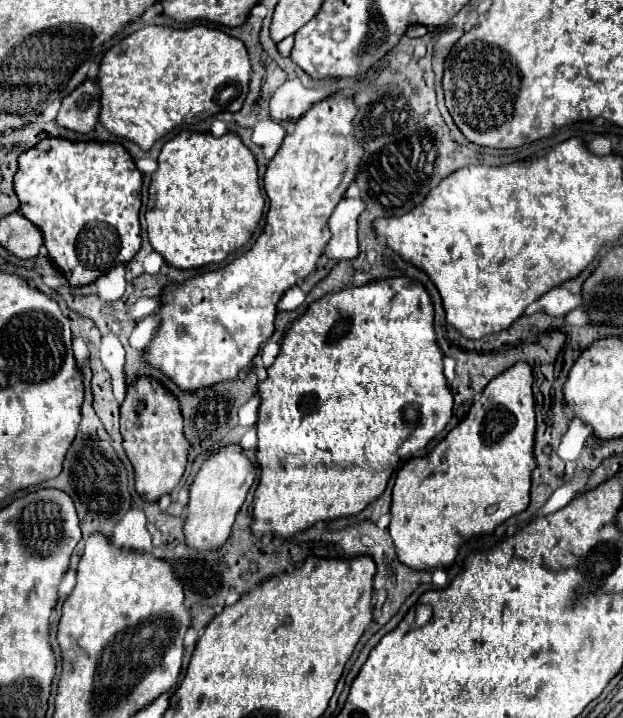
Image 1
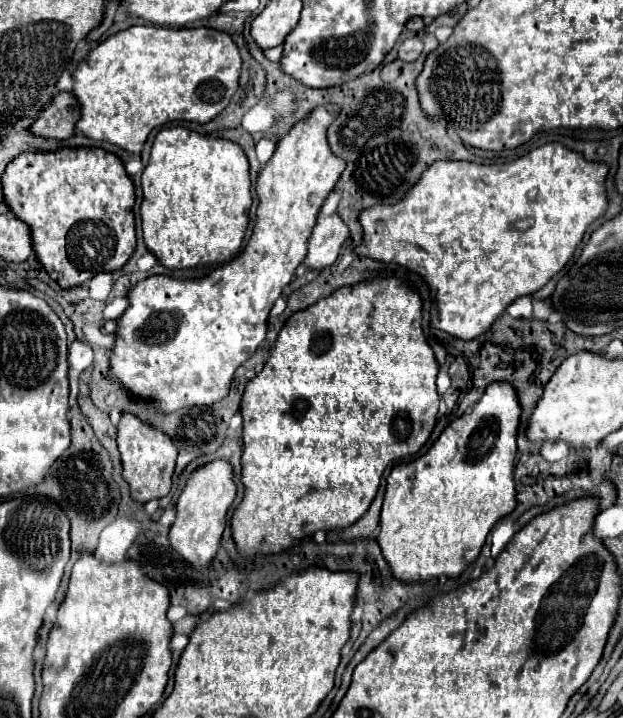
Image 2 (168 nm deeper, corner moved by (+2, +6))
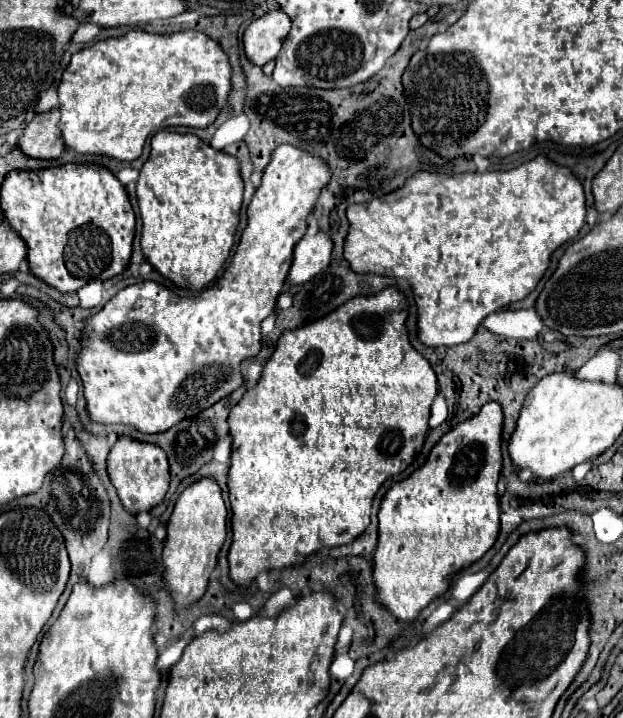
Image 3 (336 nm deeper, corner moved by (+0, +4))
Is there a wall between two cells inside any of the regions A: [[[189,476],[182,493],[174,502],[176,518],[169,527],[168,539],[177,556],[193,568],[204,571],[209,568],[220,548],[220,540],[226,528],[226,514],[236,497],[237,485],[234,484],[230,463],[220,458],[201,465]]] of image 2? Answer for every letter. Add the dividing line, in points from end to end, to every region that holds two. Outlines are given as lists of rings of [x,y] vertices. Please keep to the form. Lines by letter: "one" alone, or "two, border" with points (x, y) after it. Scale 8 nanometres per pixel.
A: one

